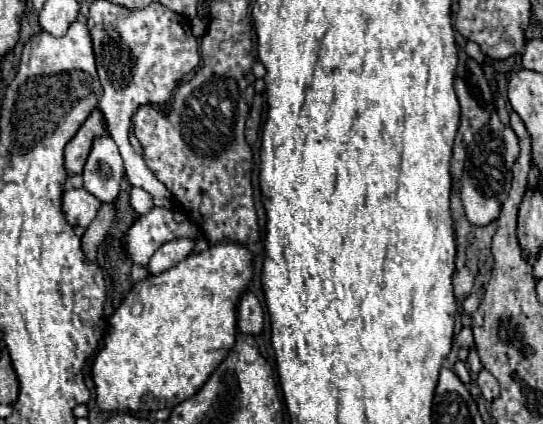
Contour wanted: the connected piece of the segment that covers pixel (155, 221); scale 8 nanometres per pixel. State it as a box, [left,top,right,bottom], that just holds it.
[125,208,201,266]

